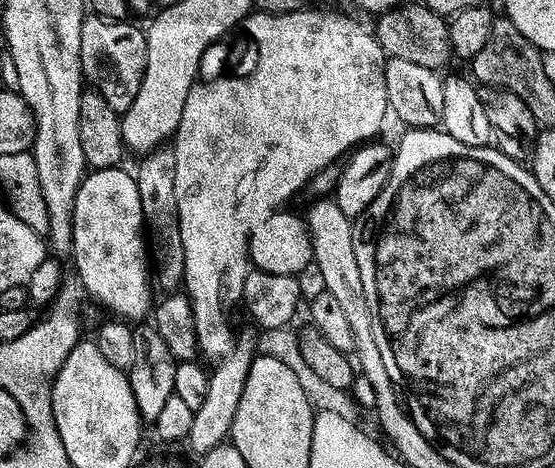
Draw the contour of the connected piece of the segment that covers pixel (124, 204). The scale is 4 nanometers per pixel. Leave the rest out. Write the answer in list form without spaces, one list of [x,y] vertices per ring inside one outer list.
[[[119,166],[98,169],[89,172],[83,178],[73,203],[73,227],[70,239],[72,239],[74,265],[78,273],[76,277],[85,294],[100,301],[113,312],[113,316],[135,323],[134,321],[140,321],[145,316],[147,318],[152,309],[147,283],[150,269],[137,178],[124,170],[125,168]]]

